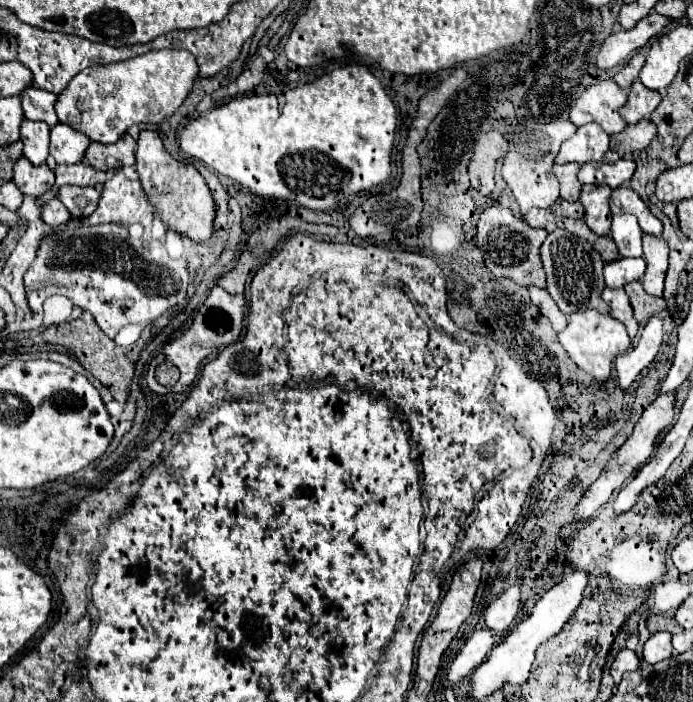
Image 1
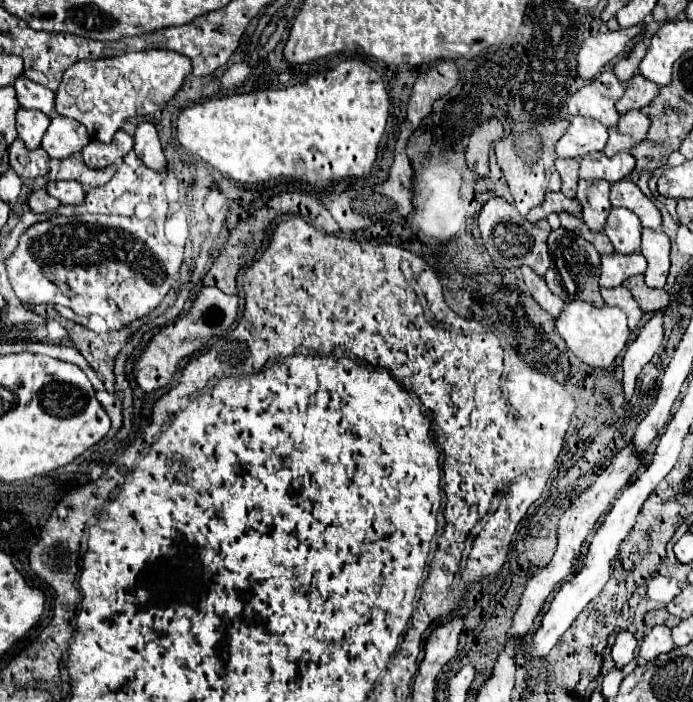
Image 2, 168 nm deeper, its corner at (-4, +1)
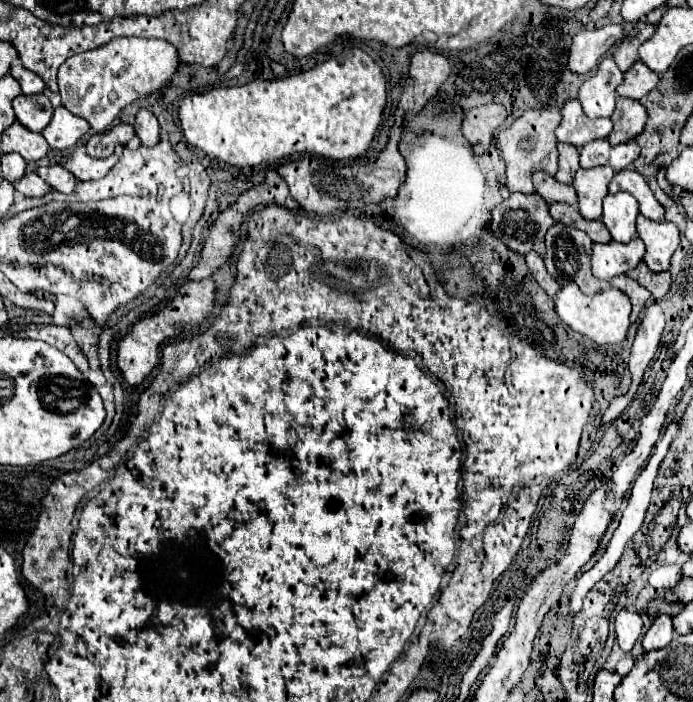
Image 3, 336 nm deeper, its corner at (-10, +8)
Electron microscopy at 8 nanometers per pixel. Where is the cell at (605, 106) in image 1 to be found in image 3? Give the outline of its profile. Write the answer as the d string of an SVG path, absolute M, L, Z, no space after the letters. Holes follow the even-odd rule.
M607 54L597 72L579 88L579 102L589 118L611 116L617 102L617 86L623 82L623 72L617 68L611 54Z

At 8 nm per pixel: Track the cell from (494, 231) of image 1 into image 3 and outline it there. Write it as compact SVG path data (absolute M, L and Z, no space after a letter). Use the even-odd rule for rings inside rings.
M511 194L507 200L503 200L501 204L497 204L491 212L491 230L493 234L513 252L517 254L527 254L531 250L539 252L539 256L543 256L545 252L545 232L551 228L551 224L555 224L555 220L549 214L549 204L537 196L537 194Z

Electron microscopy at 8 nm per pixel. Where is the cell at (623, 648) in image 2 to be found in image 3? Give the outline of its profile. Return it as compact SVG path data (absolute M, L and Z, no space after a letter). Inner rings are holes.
M621 610L615 618L615 632L617 632L617 644L621 646L623 652L629 652L637 638L641 636L641 628L643 628L643 620L637 612L629 612L629 610Z

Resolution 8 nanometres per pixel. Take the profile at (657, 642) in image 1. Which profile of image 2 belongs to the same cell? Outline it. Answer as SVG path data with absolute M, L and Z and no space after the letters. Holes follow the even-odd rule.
M657 625L645 633L645 639L639 647L639 657L645 661L653 661L661 653L669 653L673 649L671 629L667 625Z

